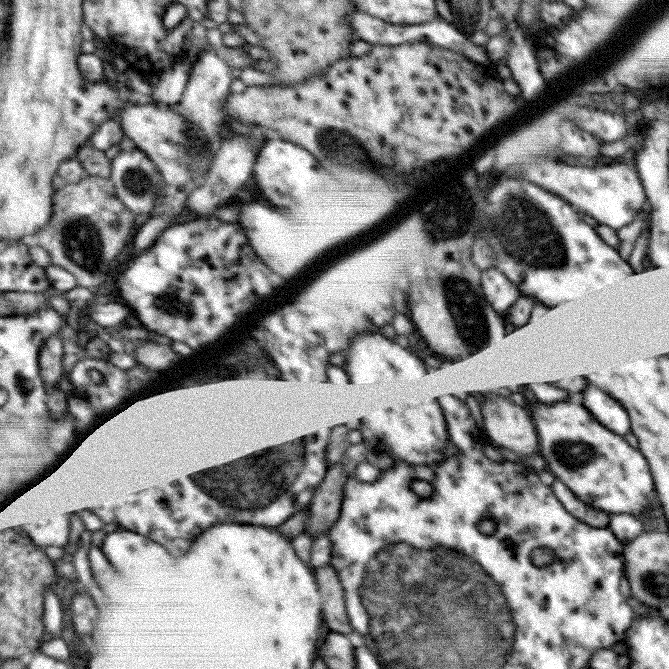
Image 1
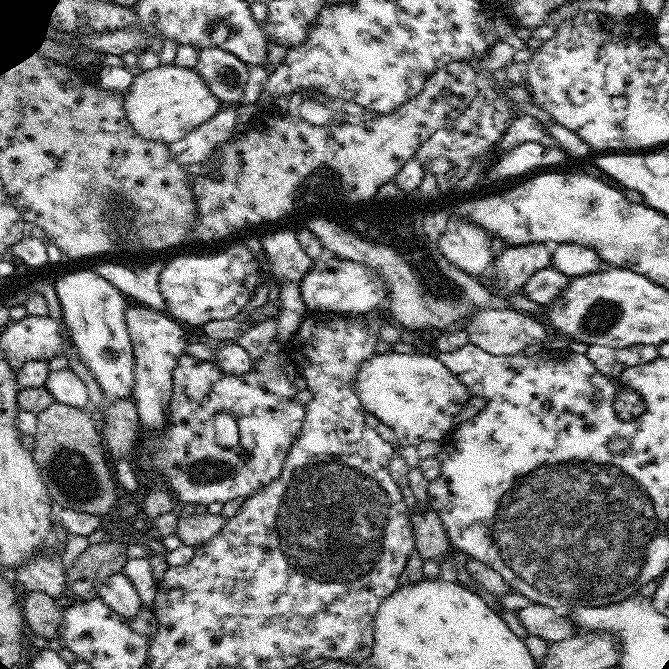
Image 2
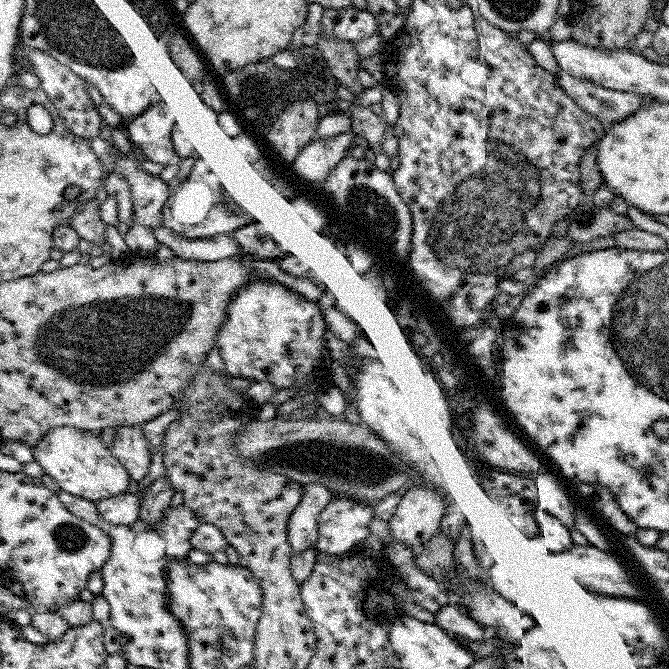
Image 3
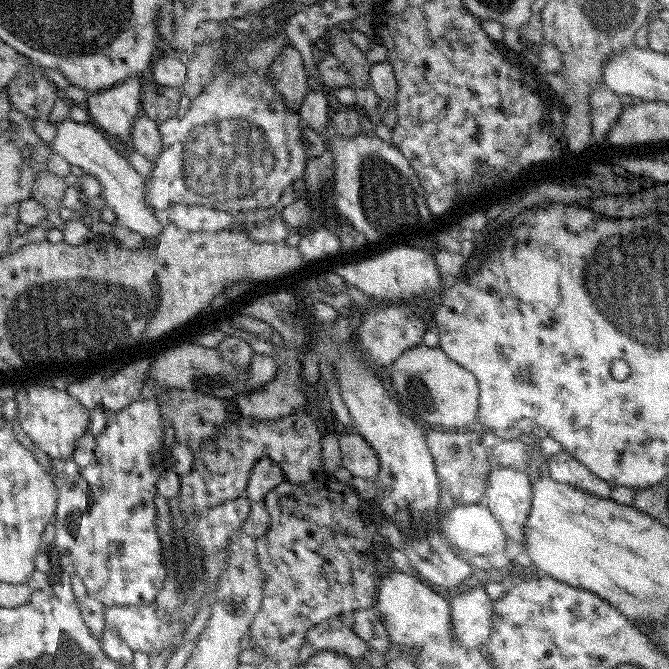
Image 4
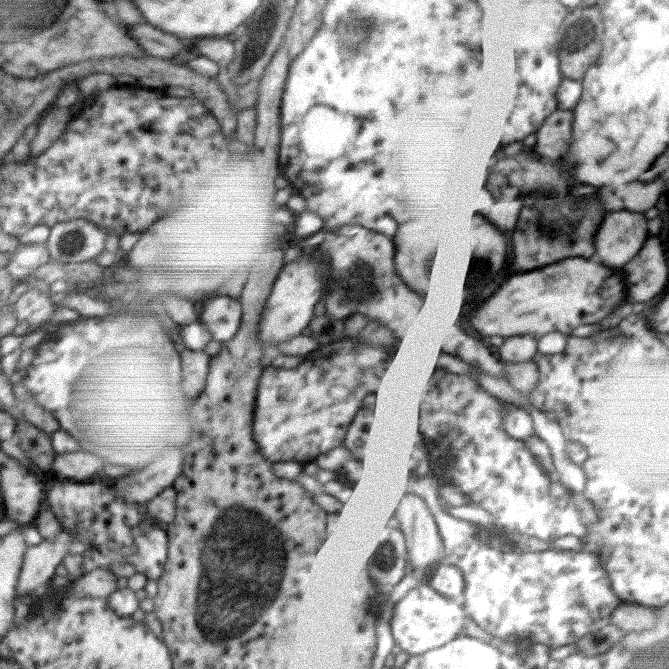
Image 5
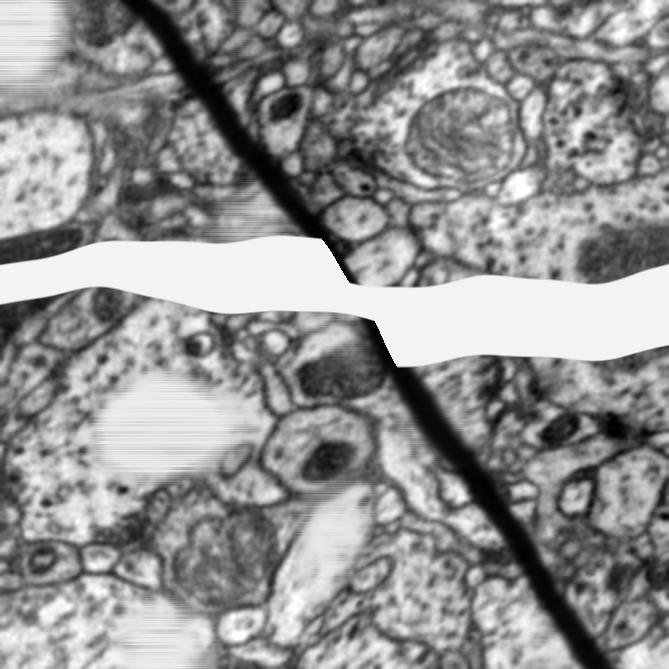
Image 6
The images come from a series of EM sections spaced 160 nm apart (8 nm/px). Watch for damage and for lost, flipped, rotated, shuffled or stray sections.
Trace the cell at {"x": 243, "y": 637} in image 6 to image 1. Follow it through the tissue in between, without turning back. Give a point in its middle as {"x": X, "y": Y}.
{"x": 604, "y": 408}

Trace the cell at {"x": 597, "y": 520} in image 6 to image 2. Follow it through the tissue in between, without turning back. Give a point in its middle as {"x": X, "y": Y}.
{"x": 169, "y": 104}

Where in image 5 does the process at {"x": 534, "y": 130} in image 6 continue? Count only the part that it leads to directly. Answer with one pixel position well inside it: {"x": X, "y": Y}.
{"x": 78, "y": 465}

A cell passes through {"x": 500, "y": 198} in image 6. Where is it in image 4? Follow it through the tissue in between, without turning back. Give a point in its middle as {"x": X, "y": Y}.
{"x": 84, "y": 146}

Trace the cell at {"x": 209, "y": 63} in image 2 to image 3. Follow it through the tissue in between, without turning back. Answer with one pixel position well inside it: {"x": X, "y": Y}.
{"x": 125, "y": 509}

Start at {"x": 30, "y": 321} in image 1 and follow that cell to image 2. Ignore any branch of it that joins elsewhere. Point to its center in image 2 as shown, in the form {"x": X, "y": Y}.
{"x": 93, "y": 631}

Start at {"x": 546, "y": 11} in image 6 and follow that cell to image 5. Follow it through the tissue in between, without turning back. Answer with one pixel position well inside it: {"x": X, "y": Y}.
{"x": 21, "y": 489}

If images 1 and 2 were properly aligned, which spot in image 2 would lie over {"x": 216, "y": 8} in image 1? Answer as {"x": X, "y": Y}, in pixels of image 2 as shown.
{"x": 40, "y": 249}

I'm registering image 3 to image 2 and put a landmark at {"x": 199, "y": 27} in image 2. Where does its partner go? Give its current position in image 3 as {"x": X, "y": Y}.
{"x": 59, "y": 528}

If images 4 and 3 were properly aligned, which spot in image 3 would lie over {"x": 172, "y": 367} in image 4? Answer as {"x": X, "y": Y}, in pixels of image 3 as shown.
{"x": 211, "y": 449}

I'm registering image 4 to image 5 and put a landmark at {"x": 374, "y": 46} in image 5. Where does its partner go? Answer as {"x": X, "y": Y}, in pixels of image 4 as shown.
{"x": 625, "y": 310}

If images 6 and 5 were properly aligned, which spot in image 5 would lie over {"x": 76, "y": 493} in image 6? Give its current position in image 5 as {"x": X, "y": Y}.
{"x": 474, "y": 50}

